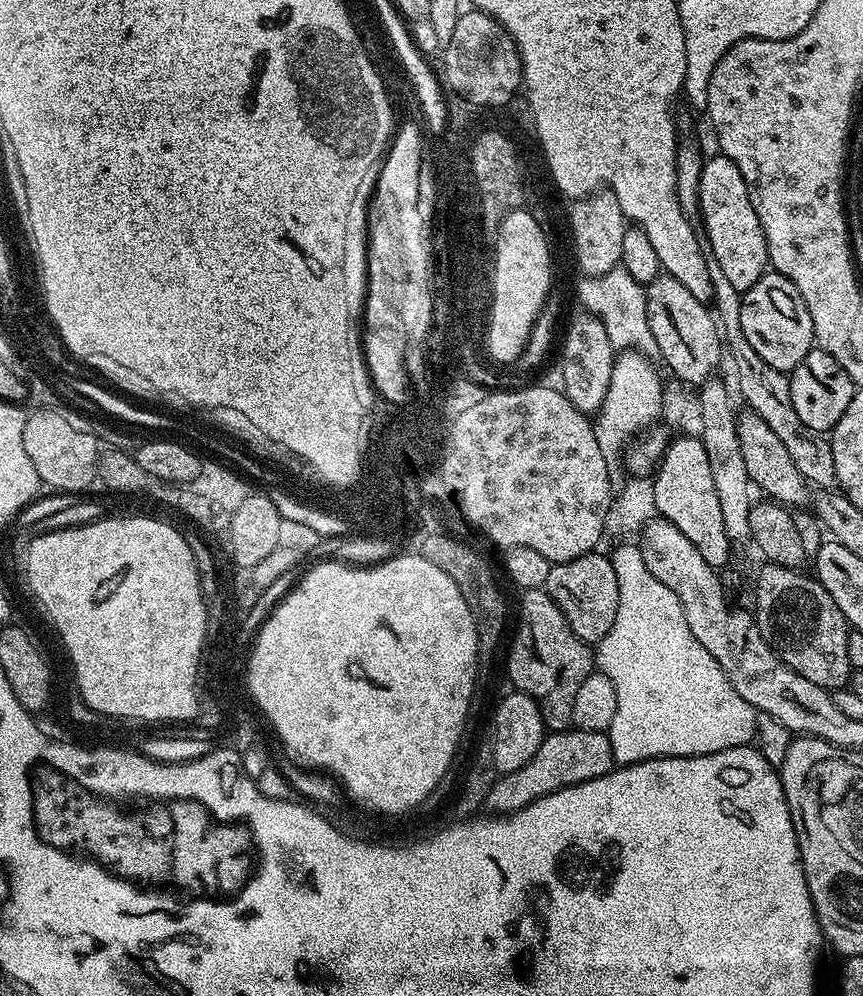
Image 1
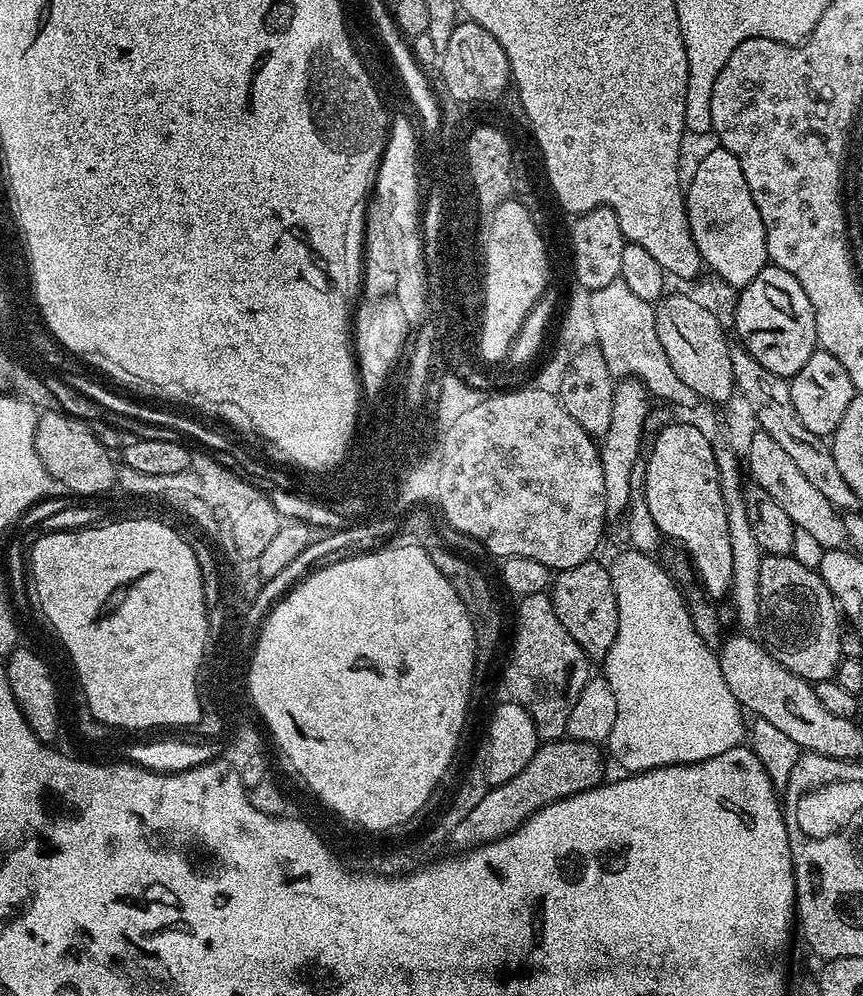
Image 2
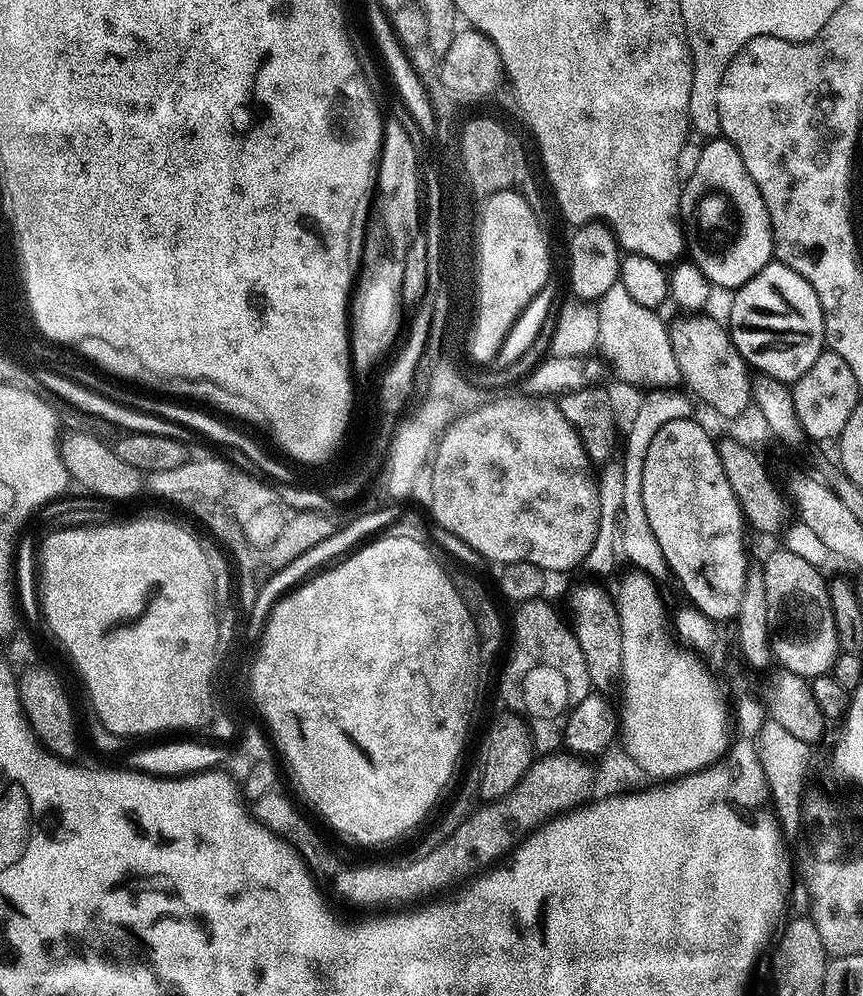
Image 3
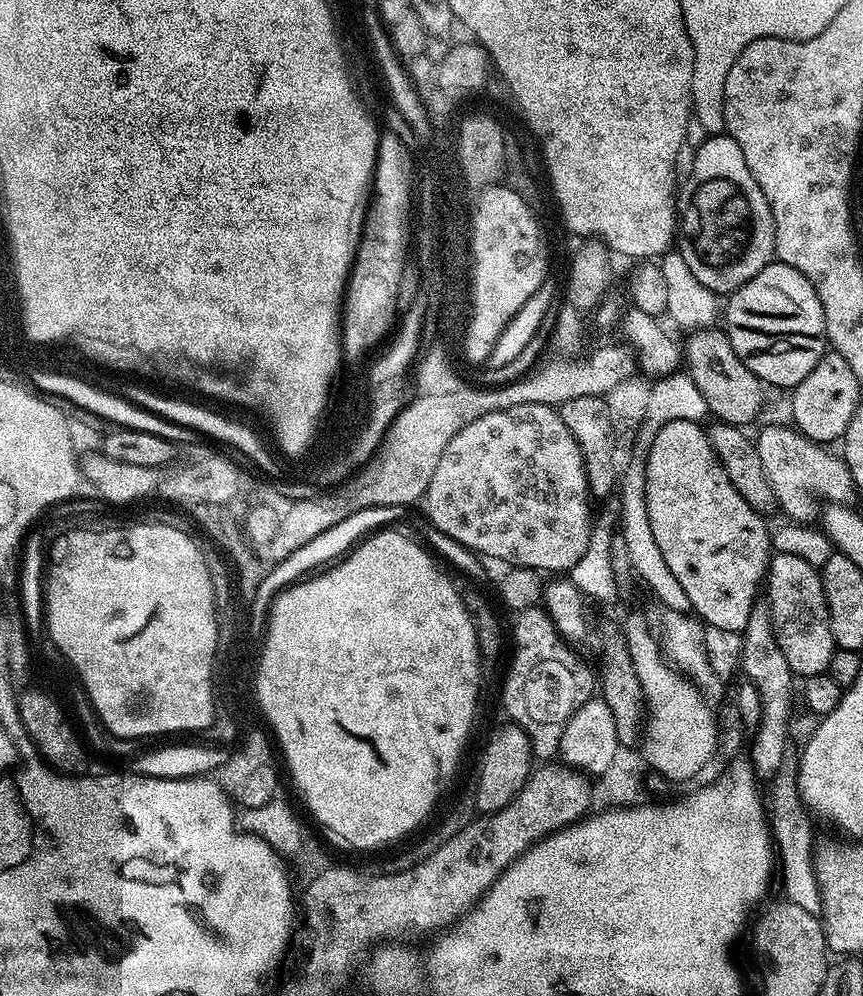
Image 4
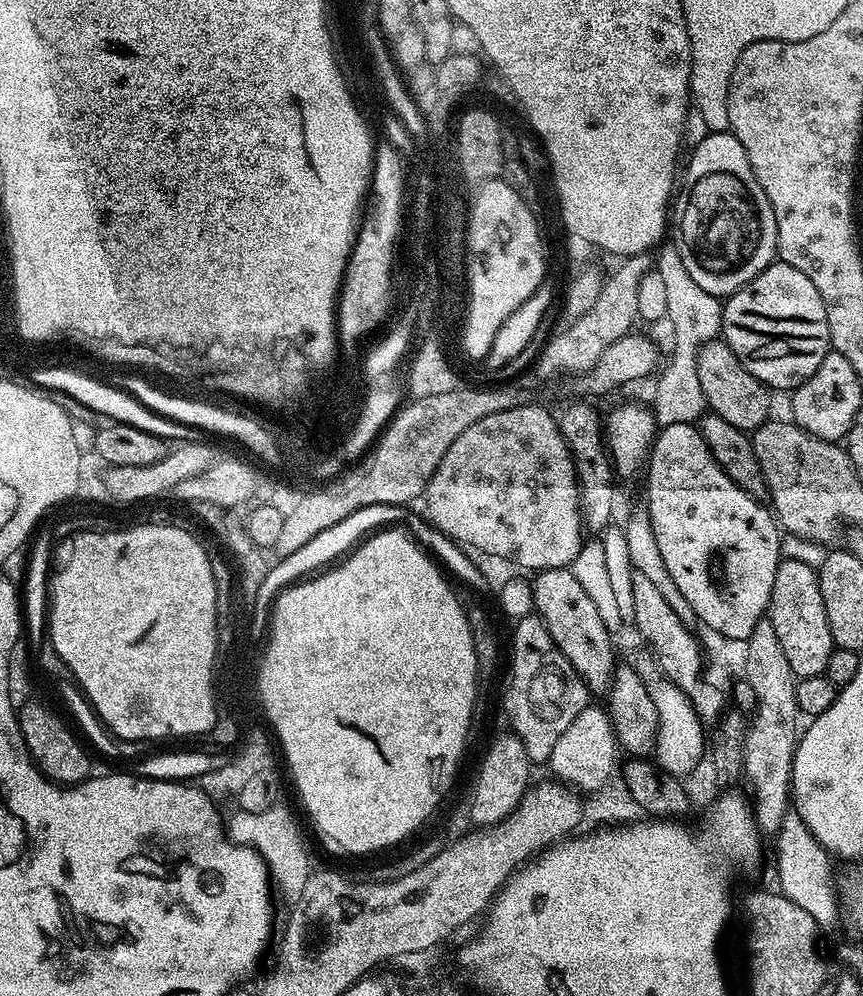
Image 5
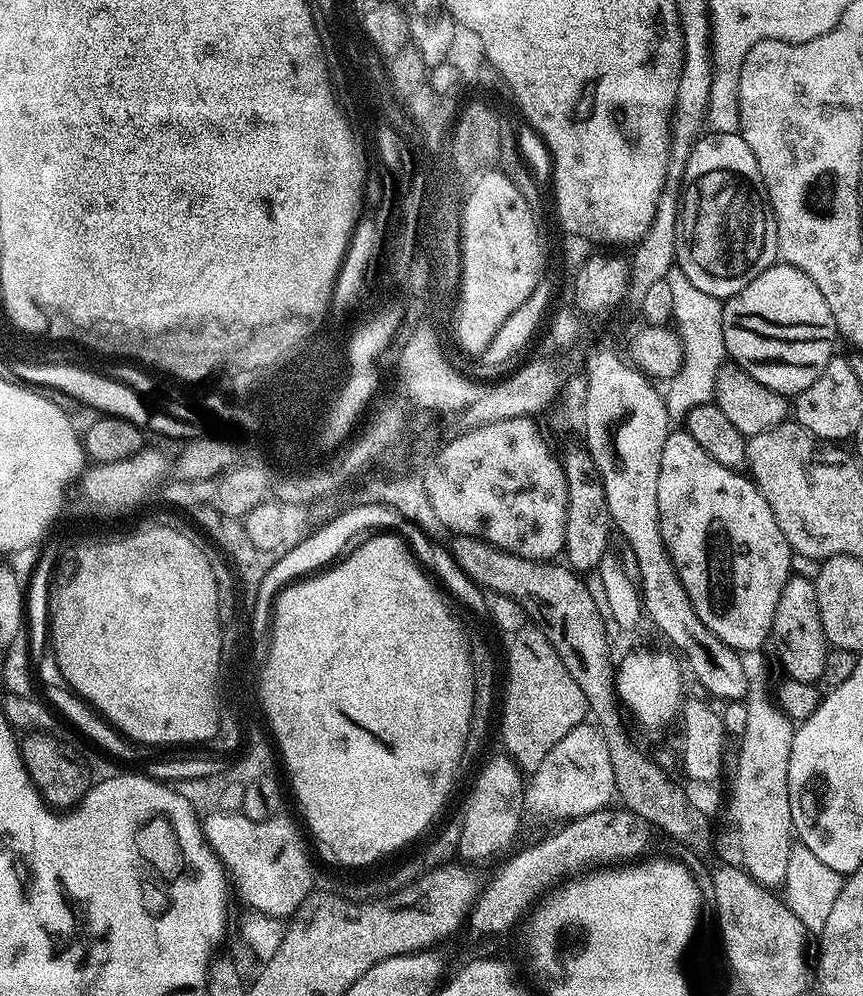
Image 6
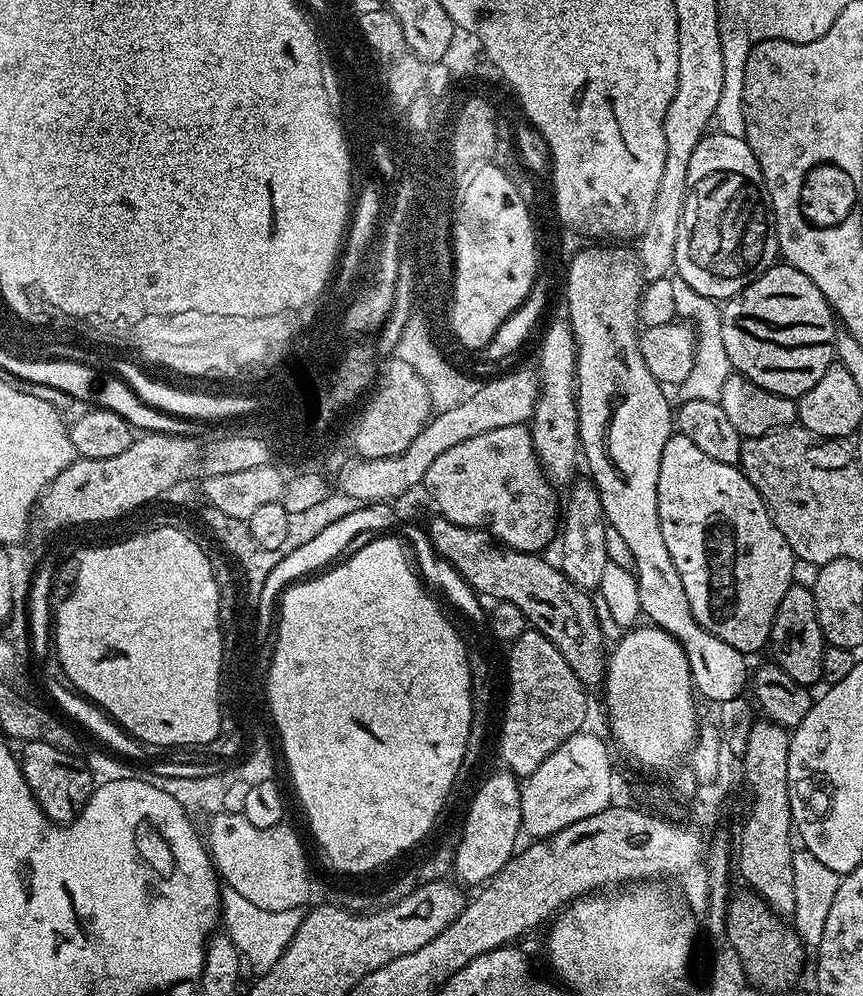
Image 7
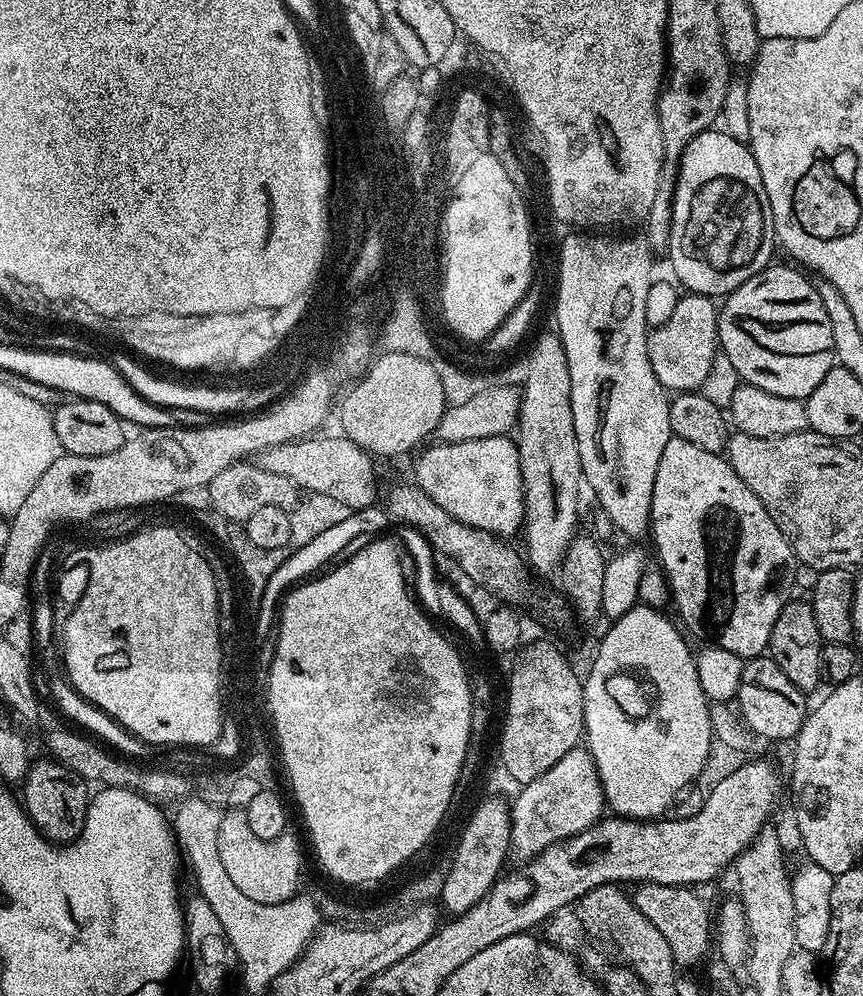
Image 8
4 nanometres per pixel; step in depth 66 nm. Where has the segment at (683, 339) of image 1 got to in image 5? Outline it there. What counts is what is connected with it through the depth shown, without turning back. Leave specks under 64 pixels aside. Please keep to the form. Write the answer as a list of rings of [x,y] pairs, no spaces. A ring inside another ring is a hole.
[[[715,338],[701,345],[696,353],[698,381],[701,383],[702,394],[705,396],[707,407],[715,415],[726,418],[730,426],[738,426],[745,430],[755,430],[769,419],[772,397],[768,385],[761,384],[746,366],[730,350],[723,339]]]

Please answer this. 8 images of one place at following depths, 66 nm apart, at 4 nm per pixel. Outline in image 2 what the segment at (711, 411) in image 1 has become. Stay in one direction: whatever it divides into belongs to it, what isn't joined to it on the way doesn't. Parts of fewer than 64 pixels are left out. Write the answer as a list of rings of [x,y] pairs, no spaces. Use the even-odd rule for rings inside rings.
[[[719,447],[716,451],[716,466],[719,474],[719,485],[722,486],[723,505],[726,506],[727,530],[730,533],[731,553],[733,555],[734,574],[732,575],[732,586],[730,589],[730,601],[734,606],[734,612],[741,629],[755,629],[760,622],[761,602],[758,594],[759,573],[764,553],[758,546],[758,540],[750,527],[746,516],[744,498],[745,483],[742,482],[744,470],[739,455],[730,447]]]

